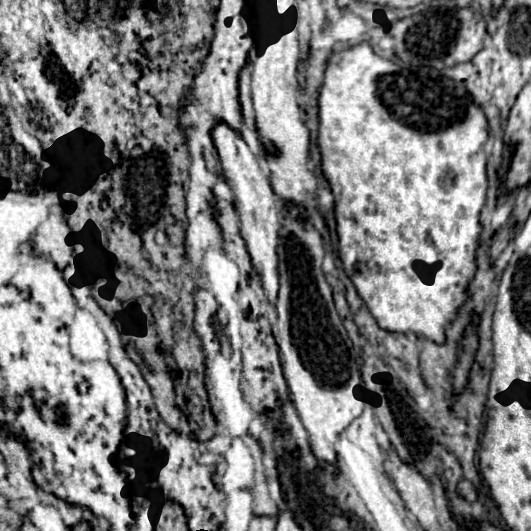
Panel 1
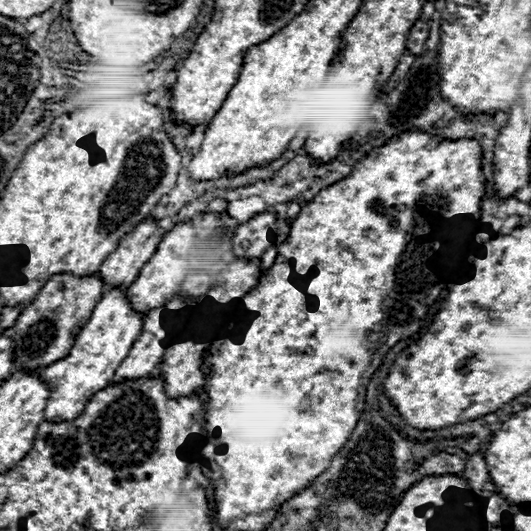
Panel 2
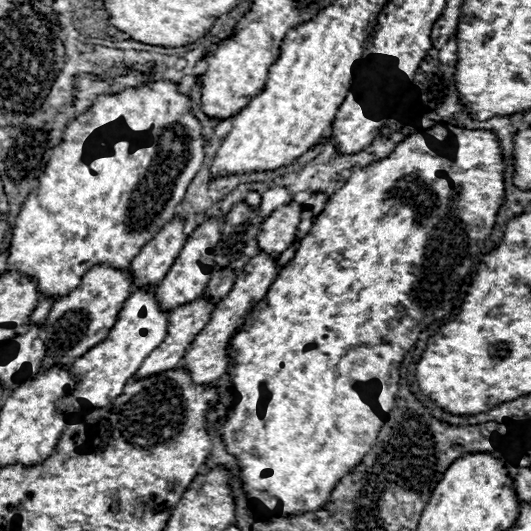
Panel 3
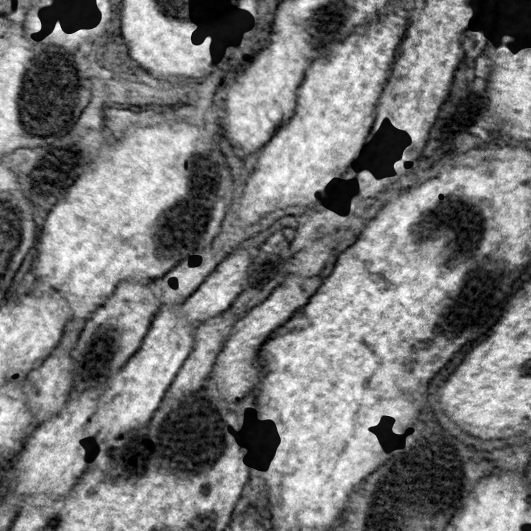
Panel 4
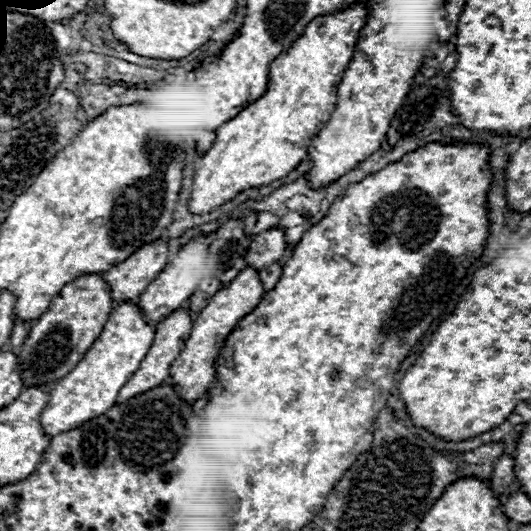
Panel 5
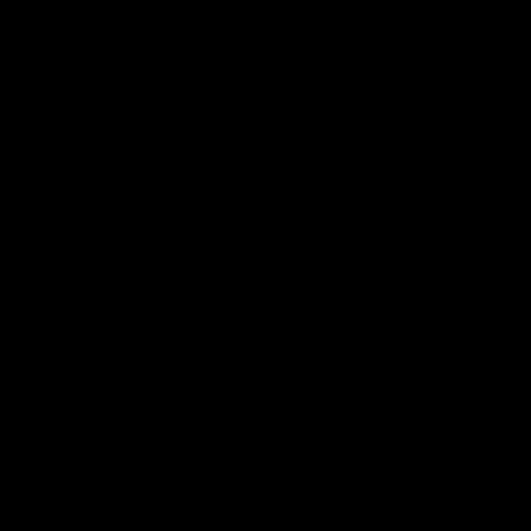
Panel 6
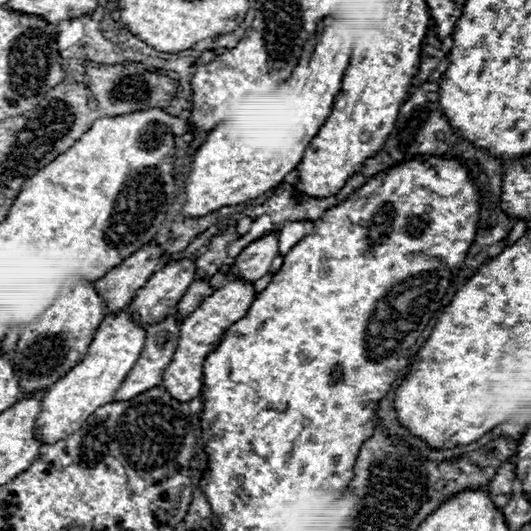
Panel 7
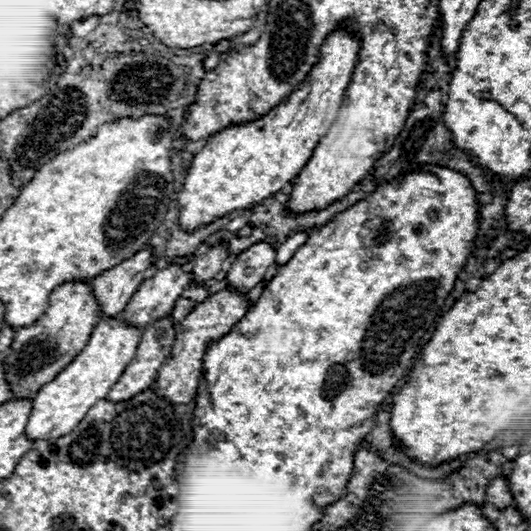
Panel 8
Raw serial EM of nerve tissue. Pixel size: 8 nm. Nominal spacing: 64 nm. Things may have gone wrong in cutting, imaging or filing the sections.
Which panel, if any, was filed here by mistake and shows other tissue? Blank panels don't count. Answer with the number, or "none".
1

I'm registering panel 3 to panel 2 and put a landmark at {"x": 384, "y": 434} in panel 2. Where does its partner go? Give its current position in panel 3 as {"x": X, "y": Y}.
{"x": 423, "y": 409}

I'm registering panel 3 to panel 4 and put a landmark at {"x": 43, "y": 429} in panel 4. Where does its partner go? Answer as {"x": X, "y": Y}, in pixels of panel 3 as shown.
{"x": 7, "y": 413}

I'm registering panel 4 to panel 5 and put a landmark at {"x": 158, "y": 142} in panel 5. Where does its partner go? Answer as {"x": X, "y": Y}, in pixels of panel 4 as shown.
{"x": 196, "y": 169}

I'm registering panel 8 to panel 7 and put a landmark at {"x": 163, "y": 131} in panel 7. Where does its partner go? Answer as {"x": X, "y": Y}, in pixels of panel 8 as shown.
{"x": 173, "y": 124}

